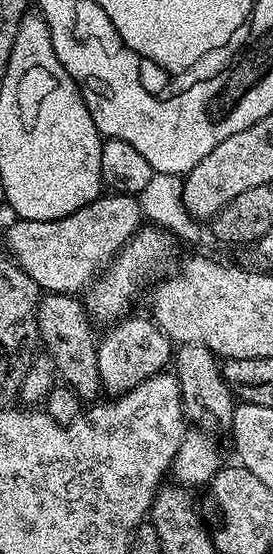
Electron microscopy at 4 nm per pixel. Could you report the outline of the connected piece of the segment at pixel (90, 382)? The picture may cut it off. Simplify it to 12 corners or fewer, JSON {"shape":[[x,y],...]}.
{"shape":[[42,294],[38,338],[83,401],[102,394],[84,302]]}

